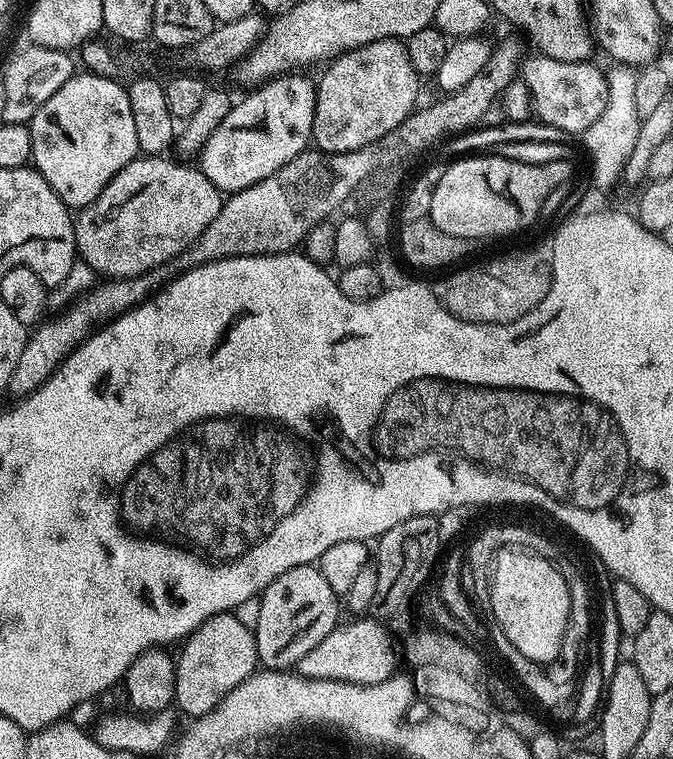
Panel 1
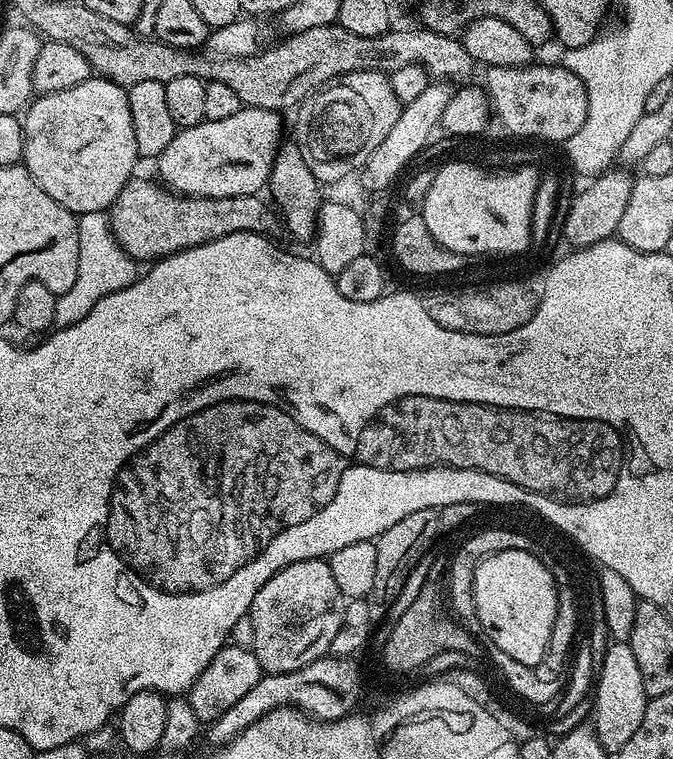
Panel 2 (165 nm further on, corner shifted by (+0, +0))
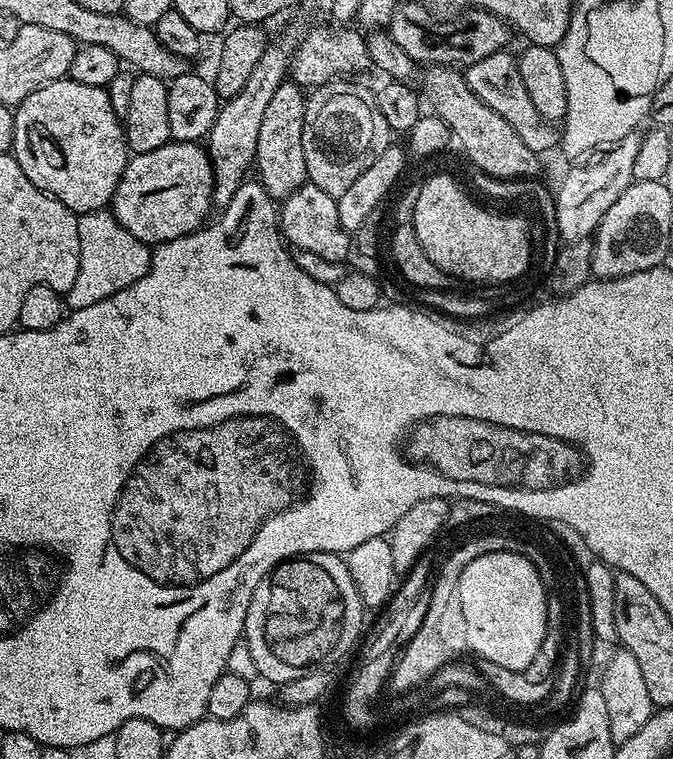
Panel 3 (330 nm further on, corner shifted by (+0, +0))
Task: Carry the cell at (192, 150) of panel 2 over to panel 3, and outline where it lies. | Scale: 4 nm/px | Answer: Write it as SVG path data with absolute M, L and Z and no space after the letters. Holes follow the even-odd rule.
M169 142L158 146L158 150L135 153L124 167L110 205L116 221L126 230L130 230L134 238L149 246L190 235L209 219L208 211L213 211L213 208L212 161L209 160L207 151L196 142Z

